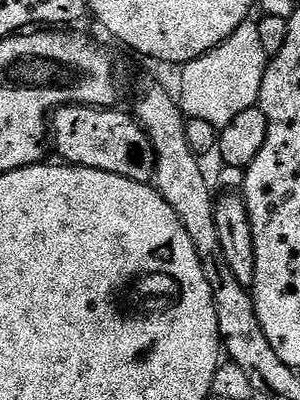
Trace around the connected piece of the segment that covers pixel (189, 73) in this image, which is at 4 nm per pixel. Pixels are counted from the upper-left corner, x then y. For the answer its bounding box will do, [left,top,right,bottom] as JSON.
[180,21,270,131]

